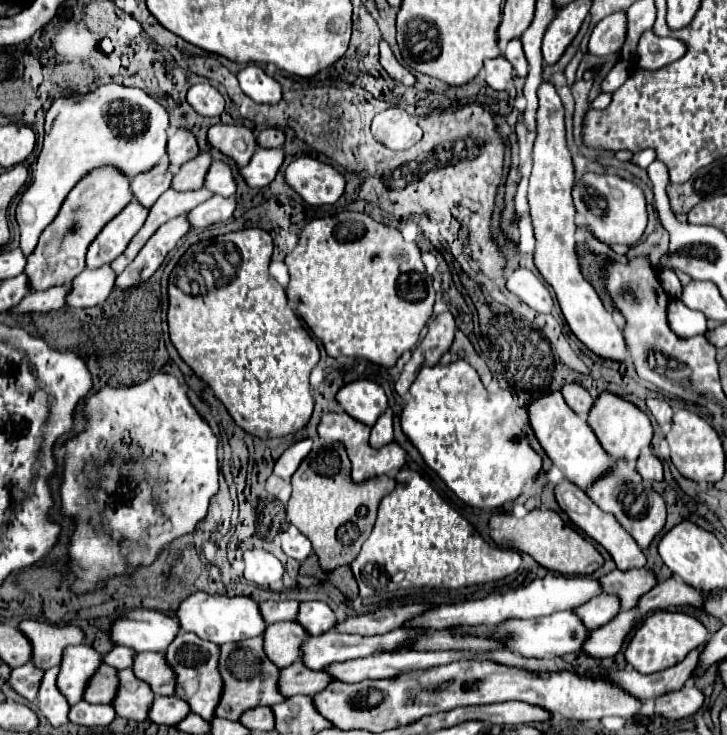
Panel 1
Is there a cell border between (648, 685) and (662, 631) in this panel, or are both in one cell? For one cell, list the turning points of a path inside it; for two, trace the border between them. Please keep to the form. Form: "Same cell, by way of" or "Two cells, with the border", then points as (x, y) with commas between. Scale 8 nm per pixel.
Two cells, with the border (634, 669), (640, 674), (655, 674), (683, 662), (684, 658), (687, 658), (687, 655), (692, 650), (699, 649)

